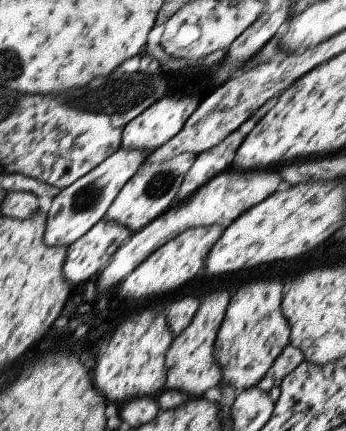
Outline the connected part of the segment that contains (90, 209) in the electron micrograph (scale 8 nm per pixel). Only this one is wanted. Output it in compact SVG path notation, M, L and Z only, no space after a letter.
M119 146L117 152L108 156L99 166L60 191L53 198L47 213L45 242L54 247L59 245L68 247L81 238L94 224L104 218L121 187L141 168L151 152L153 151Z

